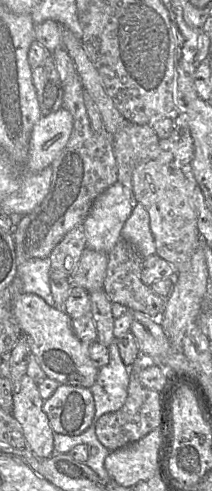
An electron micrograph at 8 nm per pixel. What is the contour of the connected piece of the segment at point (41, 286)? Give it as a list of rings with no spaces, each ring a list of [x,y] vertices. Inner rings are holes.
[[[30,258],[17,263],[17,278],[21,281],[22,291],[40,296],[54,308],[57,307],[50,291],[49,274],[51,265],[46,259]]]

